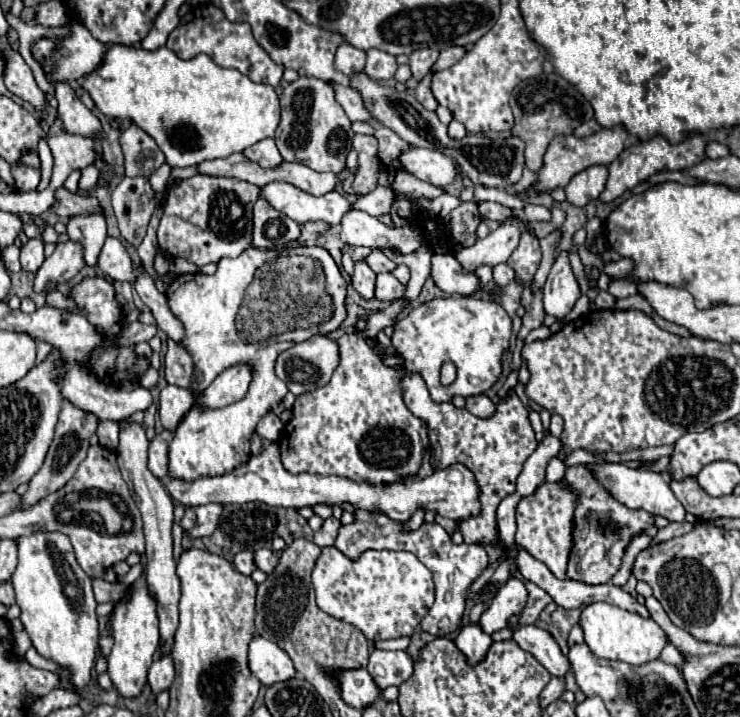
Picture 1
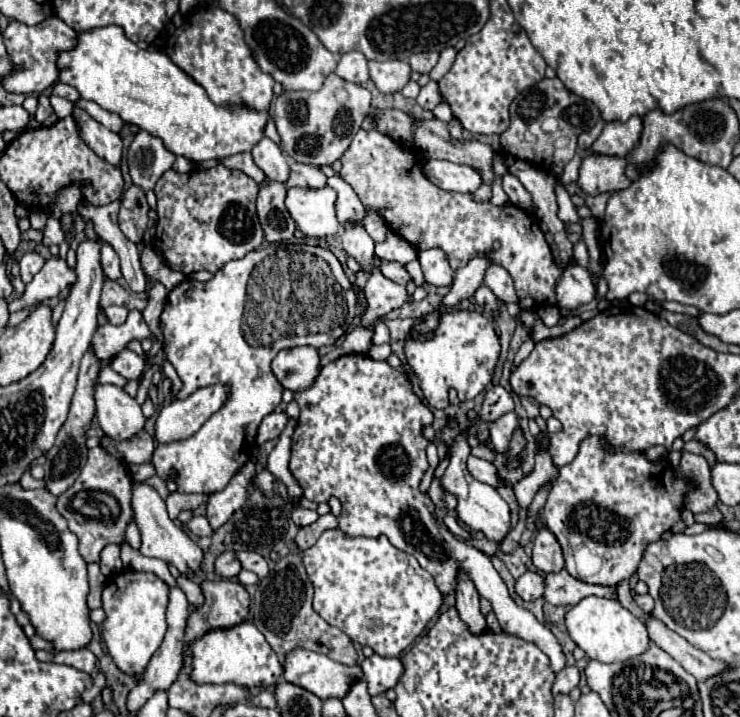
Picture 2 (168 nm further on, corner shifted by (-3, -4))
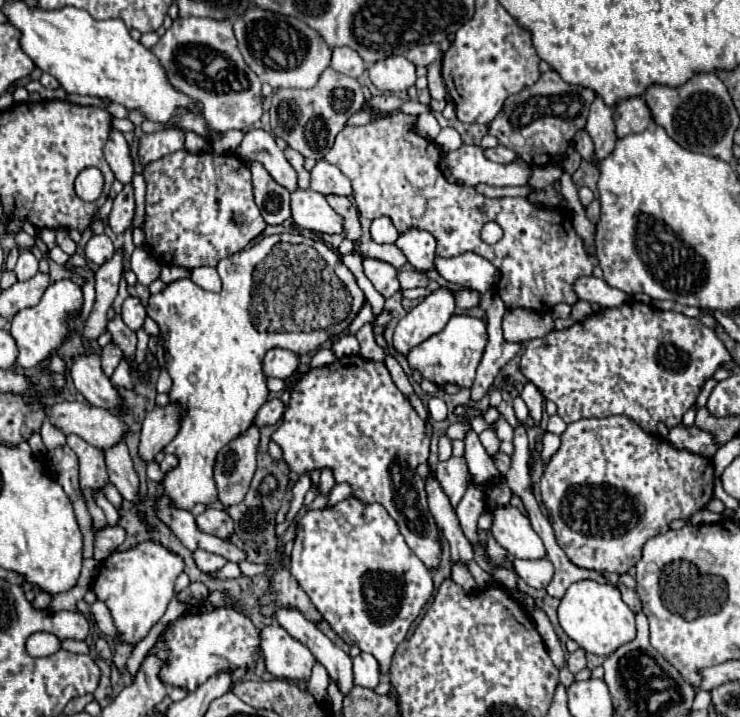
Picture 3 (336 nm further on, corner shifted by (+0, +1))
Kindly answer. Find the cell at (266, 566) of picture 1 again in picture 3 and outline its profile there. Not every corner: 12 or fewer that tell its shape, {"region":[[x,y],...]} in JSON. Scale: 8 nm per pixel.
{"region":[[163,496],[157,516],[189,550],[221,554],[231,562],[247,554],[197,528],[187,510],[173,508]]}

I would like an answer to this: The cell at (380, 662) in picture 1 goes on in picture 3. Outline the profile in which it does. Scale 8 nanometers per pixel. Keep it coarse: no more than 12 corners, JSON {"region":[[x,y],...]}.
{"region":[[367,652],[353,658],[357,686],[375,688],[379,662]]}

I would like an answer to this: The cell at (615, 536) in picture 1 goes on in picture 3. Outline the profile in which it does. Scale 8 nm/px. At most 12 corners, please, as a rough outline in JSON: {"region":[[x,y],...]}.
{"region":[[579,420],[541,478],[575,566],[625,574],[713,498],[709,458]]}

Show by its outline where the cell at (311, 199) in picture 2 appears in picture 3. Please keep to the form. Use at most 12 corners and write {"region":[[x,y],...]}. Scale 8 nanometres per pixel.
{"region":[[311,188],[291,192],[293,224],[341,234],[341,218]]}

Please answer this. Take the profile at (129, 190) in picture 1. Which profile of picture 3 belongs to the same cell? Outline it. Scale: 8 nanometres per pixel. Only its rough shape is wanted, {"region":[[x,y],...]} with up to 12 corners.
{"region":[[133,184],[113,200],[109,226],[115,234],[131,230],[135,216]]}

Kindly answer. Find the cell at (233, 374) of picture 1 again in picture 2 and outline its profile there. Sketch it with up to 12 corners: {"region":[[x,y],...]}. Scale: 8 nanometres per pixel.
{"region":[[226,385],[164,405],[156,443],[194,435],[222,407]]}

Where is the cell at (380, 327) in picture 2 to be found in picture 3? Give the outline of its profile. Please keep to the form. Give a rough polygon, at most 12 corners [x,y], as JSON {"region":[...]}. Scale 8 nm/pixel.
{"region":[[341,336],[331,350],[337,358],[359,354],[359,342],[351,336]]}

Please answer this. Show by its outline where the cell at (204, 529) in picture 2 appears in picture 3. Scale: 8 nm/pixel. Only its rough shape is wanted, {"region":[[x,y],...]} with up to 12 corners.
{"region":[[207,508],[195,518],[199,530],[227,540],[233,520],[225,510]]}

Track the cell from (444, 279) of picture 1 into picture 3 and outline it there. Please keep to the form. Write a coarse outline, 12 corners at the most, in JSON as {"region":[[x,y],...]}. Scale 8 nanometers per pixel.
{"region":[[409,230],[395,242],[419,272],[435,270],[435,238]]}

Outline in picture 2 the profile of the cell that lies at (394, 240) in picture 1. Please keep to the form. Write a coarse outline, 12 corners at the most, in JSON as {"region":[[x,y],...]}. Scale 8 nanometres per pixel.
{"region":[[340,175],[326,185],[336,191],[336,215],[362,221],[364,205],[356,191]]}

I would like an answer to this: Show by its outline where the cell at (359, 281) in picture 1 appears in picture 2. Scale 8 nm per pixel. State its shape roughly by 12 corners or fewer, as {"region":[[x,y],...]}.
{"region":[[344,223],[344,251],[368,269],[374,259],[374,239],[362,223]]}

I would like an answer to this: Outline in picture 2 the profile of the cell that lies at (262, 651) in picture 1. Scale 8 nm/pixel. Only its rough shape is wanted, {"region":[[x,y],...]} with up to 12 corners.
{"region":[[256,625],[190,643],[194,683],[272,687],[282,663]]}

